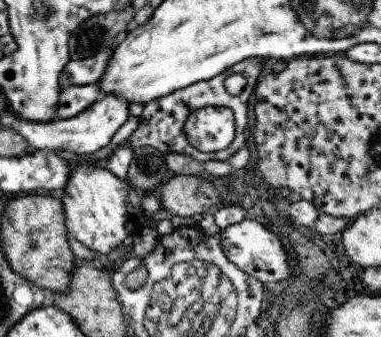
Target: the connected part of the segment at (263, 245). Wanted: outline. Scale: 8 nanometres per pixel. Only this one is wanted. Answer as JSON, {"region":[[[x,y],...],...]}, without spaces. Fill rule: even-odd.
{"region":[[[248,217],[245,221],[224,228],[220,232],[220,246],[229,261],[235,262],[243,271],[268,285],[285,281],[294,273],[293,265],[287,262],[287,251],[279,238],[260,219],[253,221]]]}

